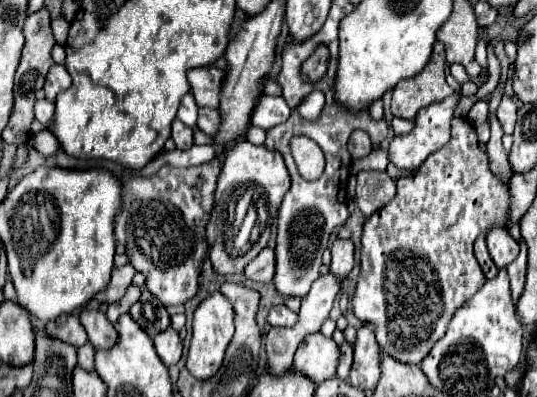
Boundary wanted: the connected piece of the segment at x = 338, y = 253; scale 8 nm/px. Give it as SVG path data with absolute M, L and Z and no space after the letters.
M335 239L333 247L331 247L331 263L329 263L329 271L343 281L349 271L355 265L355 247L351 239Z

